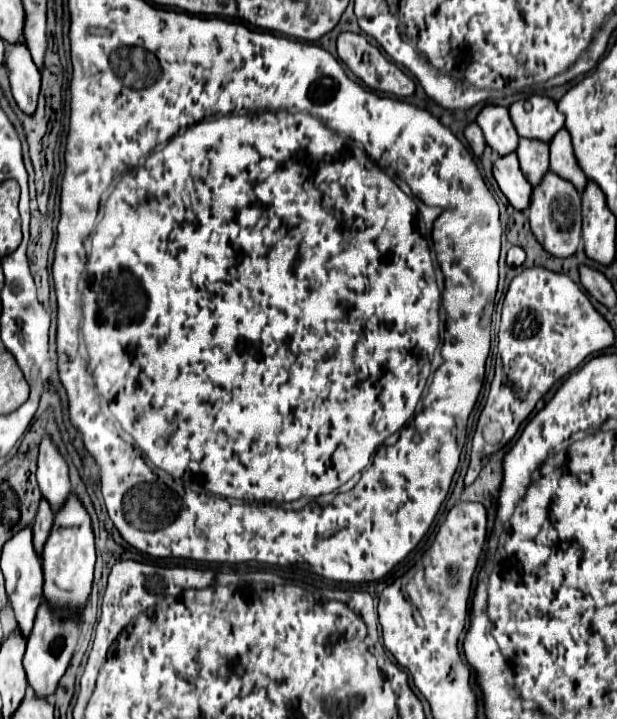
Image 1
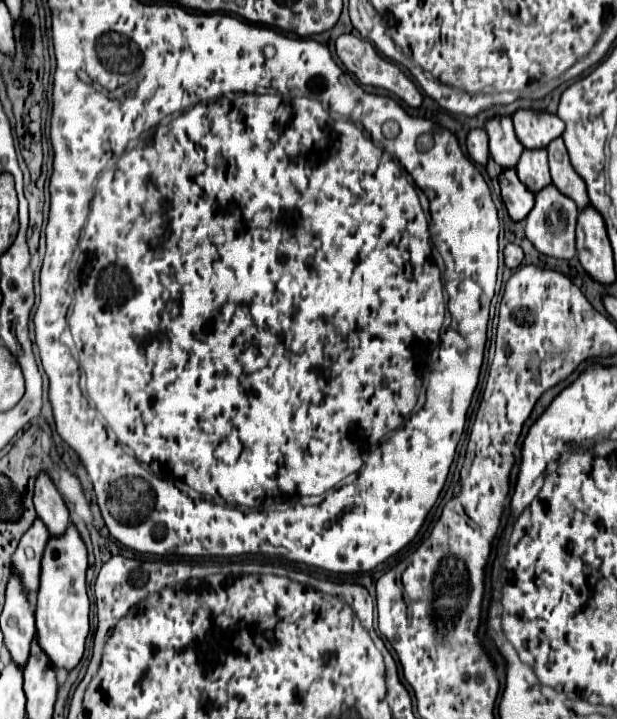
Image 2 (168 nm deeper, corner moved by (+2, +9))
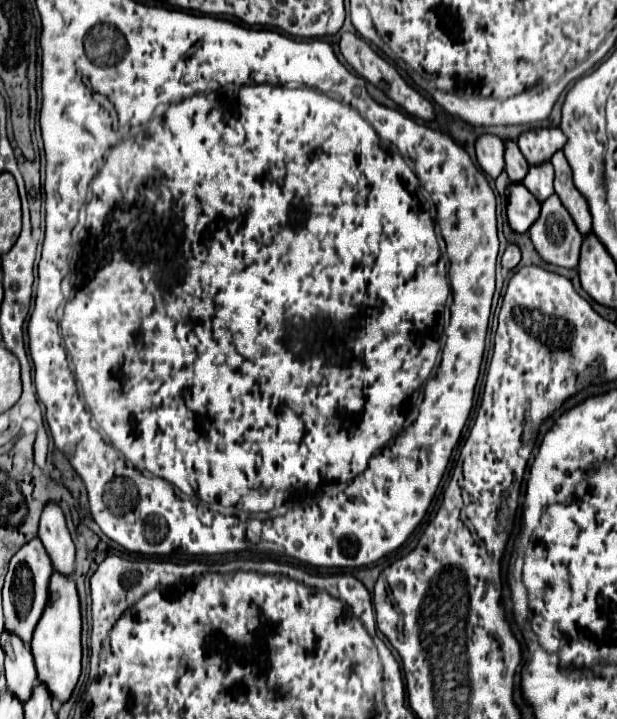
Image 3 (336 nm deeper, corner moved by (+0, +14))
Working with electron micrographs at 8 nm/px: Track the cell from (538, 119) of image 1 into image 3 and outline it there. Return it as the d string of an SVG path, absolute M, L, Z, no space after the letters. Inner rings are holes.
M535 128L519 136L517 146L531 166L551 160L551 156L565 146L565 136L559 128Z

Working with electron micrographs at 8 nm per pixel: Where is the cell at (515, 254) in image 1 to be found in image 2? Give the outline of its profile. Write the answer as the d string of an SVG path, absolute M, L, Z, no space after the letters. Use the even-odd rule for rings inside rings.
M509 243L505 247L503 255L505 255L505 265L507 267L519 267L521 261L523 261L523 249L519 245L515 245L515 243Z

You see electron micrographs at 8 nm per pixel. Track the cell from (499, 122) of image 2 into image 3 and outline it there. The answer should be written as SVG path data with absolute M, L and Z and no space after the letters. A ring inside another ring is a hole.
M505 142L505 148L507 148L507 154L505 154L505 164L507 164L507 174L509 174L509 180L513 182L513 184L517 184L517 182L521 182L523 180L523 176L527 174L527 168L529 168L529 164L527 164L527 160L523 158L523 154L519 152L519 148L517 148L517 144L515 142Z

